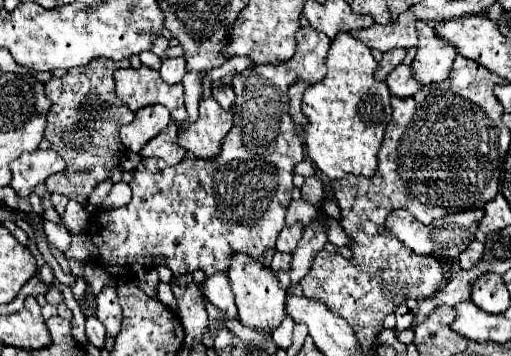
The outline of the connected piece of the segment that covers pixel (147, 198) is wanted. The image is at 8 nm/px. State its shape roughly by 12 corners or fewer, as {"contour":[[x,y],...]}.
{"contour":[[331,40],[231,80],[215,160],[141,160],[93,220],[131,278],[259,262],[285,226],[301,136],[279,94],[325,76]]}

